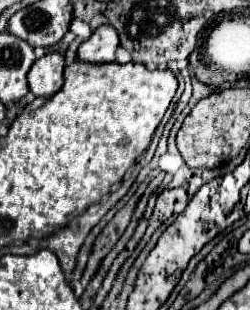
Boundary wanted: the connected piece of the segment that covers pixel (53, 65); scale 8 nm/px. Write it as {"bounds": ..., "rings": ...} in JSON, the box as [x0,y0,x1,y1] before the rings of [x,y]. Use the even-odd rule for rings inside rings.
{"bounds":[28,51,64,97],"rings":[[[56,51],[40,57],[28,71],[28,87],[36,97],[52,97],[62,89],[64,57]]]}

